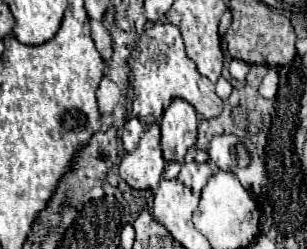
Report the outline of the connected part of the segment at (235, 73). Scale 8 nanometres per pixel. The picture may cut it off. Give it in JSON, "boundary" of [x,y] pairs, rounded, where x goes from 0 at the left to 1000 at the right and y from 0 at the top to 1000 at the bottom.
{"boundary":[[[756,241],[756,257],[749,257],[749,297],[756,297],[756,313],[769,313],[769,321],[782,321],[782,329],[801,313],[808,281],[814,281],[814,265],[808,265],[801,249],[788,249],[788,241]]]}

